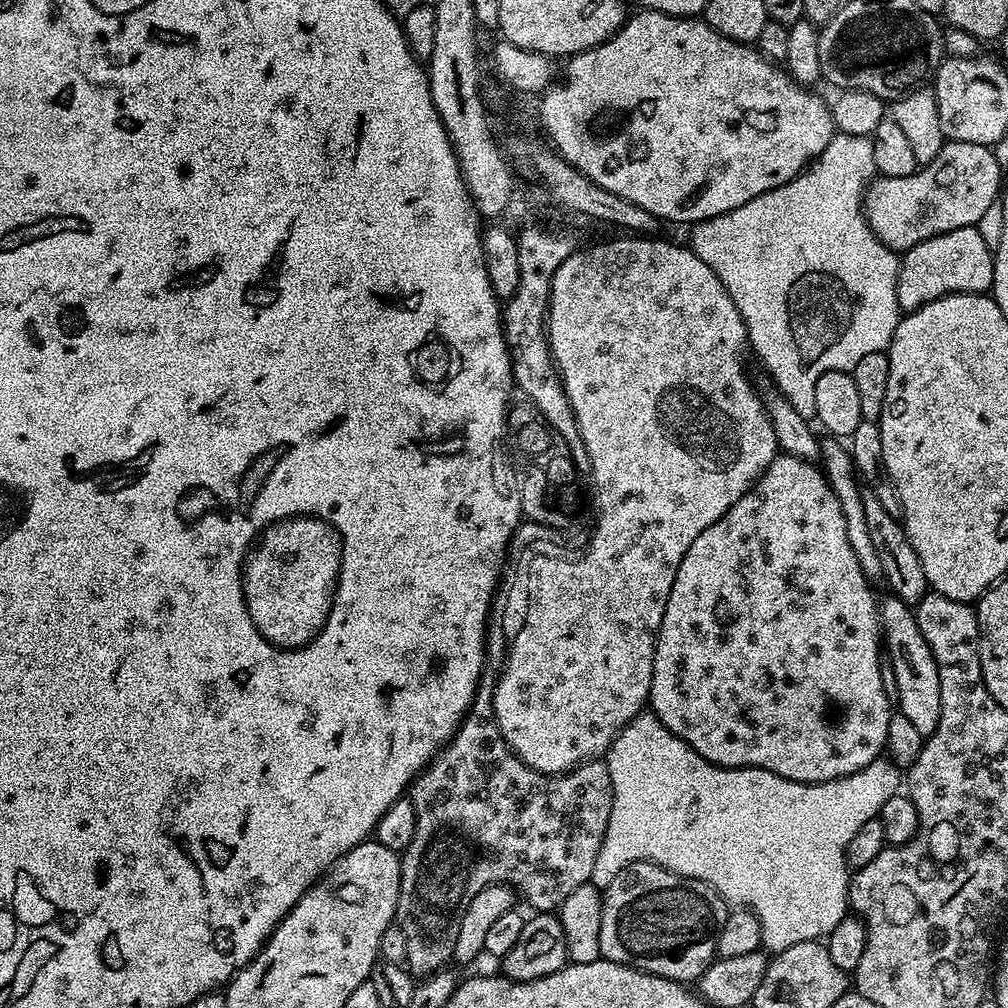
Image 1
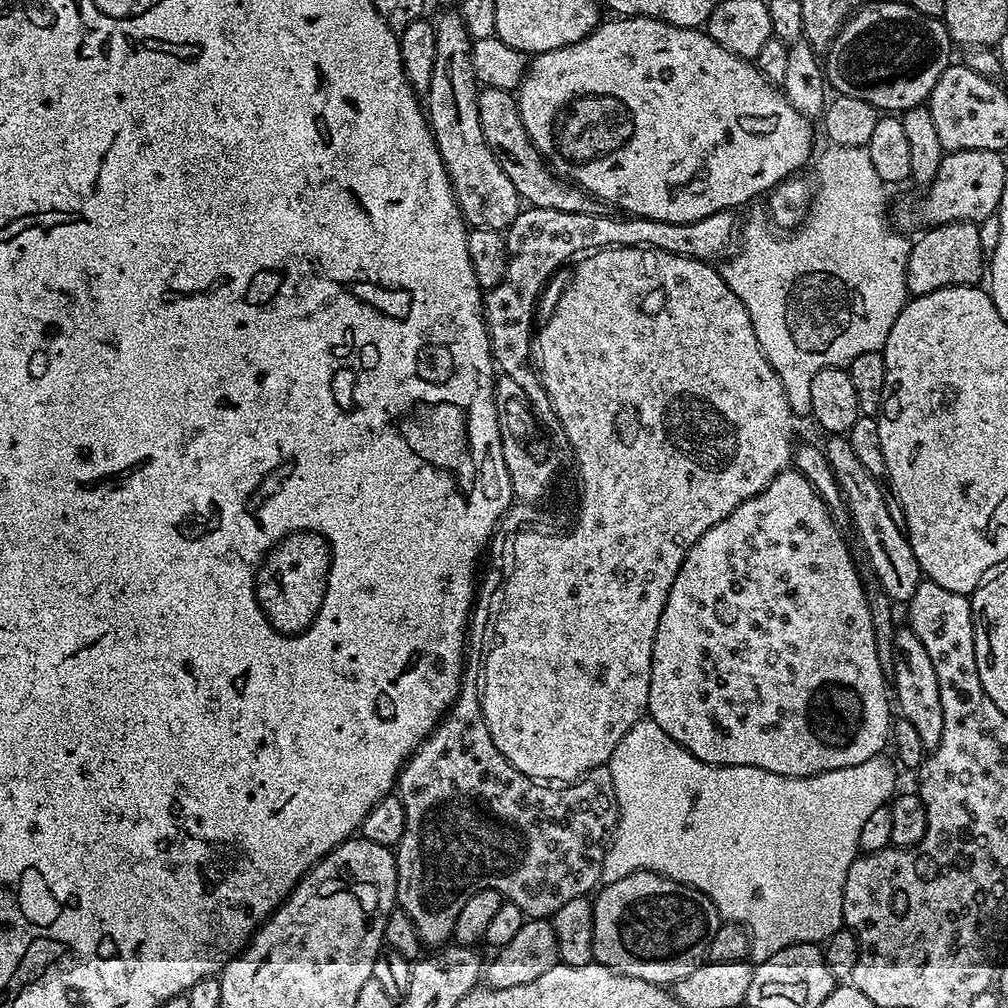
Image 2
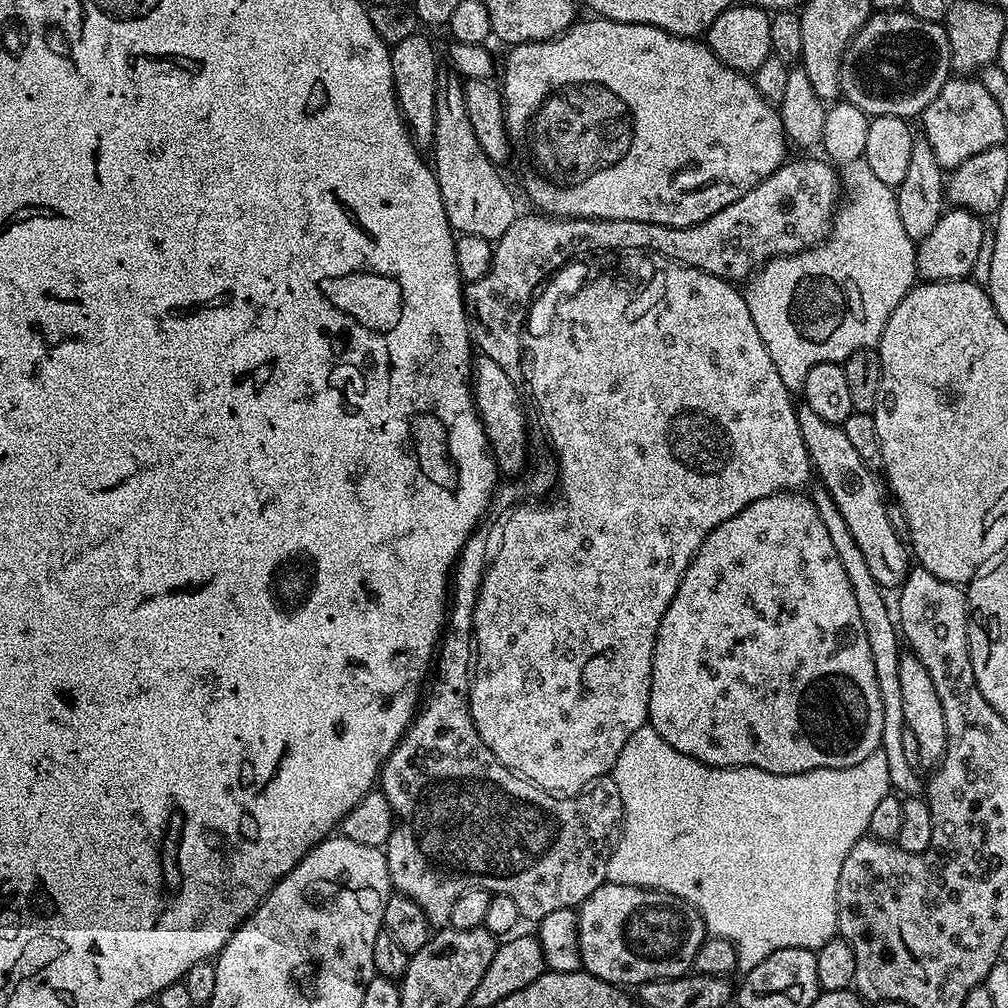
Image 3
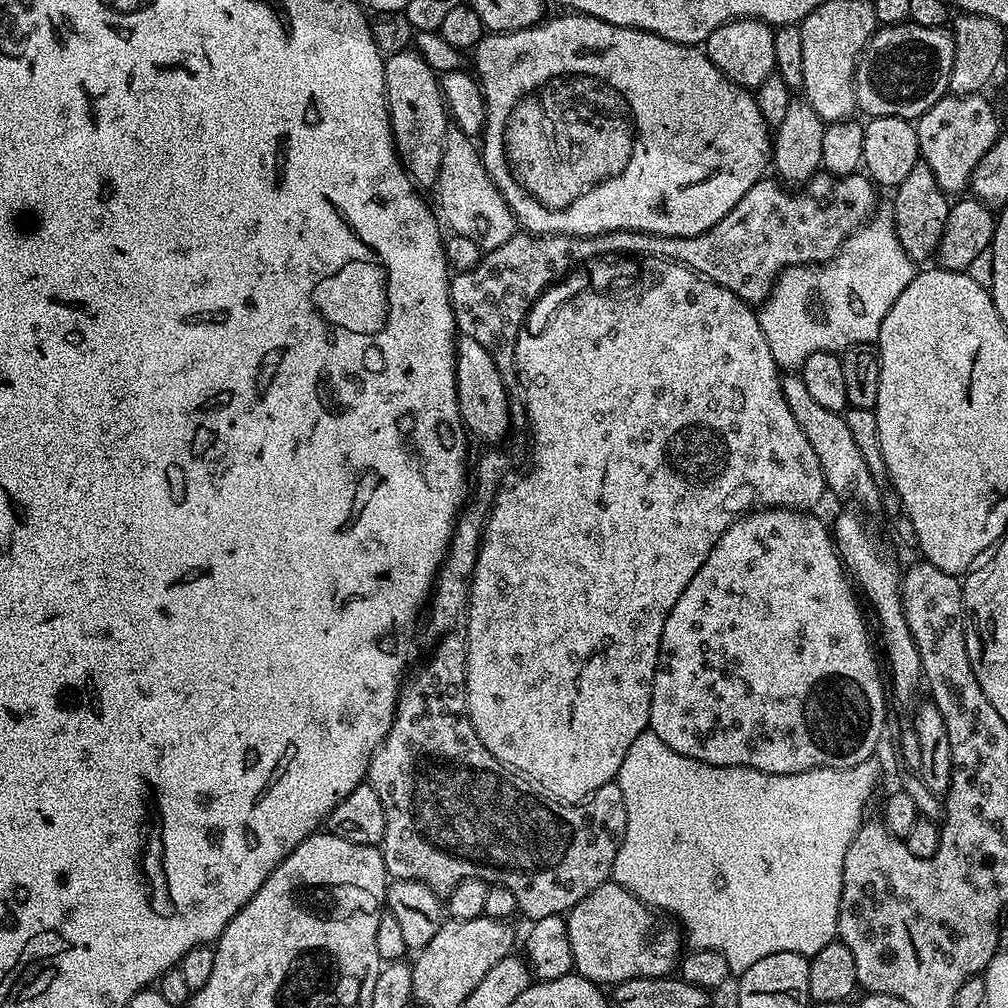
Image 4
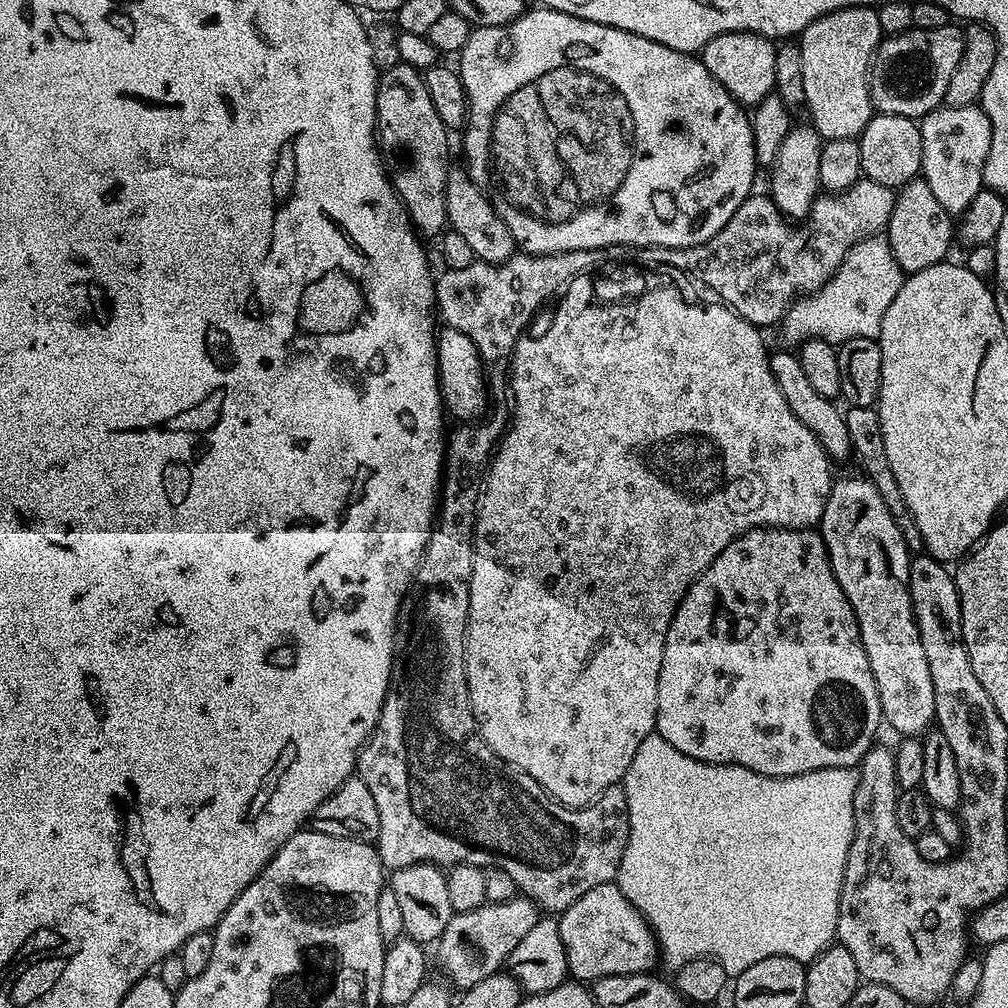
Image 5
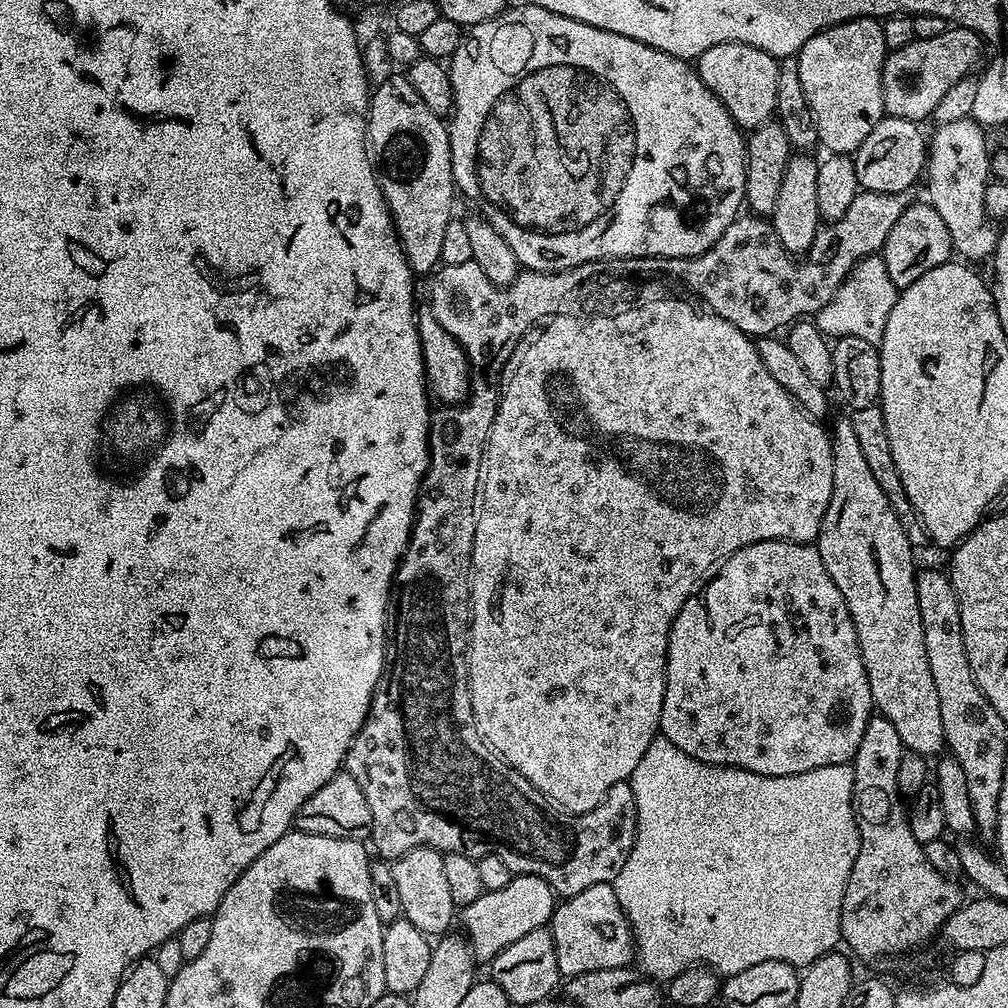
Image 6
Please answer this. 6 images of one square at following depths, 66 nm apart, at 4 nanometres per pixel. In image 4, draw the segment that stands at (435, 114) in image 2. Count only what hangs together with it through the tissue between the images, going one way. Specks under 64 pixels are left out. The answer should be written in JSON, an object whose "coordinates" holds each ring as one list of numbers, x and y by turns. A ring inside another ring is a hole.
{"coordinates":[[449,130,442,150,442,166,438,166,438,178,434,185,434,193,436,192,436,200,440,203,438,212,443,223,447,227,449,224,455,235,470,238,470,242,474,242,474,246,478,246,481,253,493,252,495,248,502,246,502,242,510,242,510,238,518,231,518,225,515,216,512,215,511,206,504,201,501,185,499,183,496,185,492,181,494,179,493,173,486,170,481,149,477,145,475,148,472,144,475,144,473,137,467,136,465,132]]}

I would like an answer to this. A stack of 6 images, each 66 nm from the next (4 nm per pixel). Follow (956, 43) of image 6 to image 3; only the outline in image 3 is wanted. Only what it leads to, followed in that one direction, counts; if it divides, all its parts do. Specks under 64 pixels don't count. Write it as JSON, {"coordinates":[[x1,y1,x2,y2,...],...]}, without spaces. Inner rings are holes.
{"coordinates":[[907,10,873,11,848,44,840,63,840,96,867,116,919,117,950,78,952,51,943,23,914,18]]}

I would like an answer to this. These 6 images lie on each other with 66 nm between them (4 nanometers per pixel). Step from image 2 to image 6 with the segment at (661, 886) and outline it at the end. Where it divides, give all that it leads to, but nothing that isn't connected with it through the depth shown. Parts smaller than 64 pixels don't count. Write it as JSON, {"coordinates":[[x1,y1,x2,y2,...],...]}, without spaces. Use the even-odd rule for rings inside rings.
{"coordinates":[[612,884,590,886,590,890,582,890,582,894,561,899,552,911,550,931,554,938,554,954,558,954,561,977,571,978,590,970,627,968,633,963,632,928]]}

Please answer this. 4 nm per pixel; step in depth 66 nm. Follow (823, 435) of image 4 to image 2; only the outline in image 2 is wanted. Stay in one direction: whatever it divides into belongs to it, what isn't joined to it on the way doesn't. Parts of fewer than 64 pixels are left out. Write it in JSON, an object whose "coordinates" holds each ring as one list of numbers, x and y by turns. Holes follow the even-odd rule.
{"coordinates":[[832,434,827,437,828,441,822,444,825,458,829,460,830,470,840,487,841,494,844,496,845,506,851,519,851,527,856,530,856,536,860,539,860,544,864,547,864,552,868,555,866,560,867,567,871,568,877,576,878,581,882,584,882,589,897,605,907,605,910,598,914,598,914,590,918,590,922,579,922,573,918,566,918,558,914,558,914,550,910,546,905,529,894,526,894,518,890,518,890,506,888,505,889,497,884,496,880,489,881,481,862,466,858,459,858,454,854,454,854,446,850,446,847,435]]}

